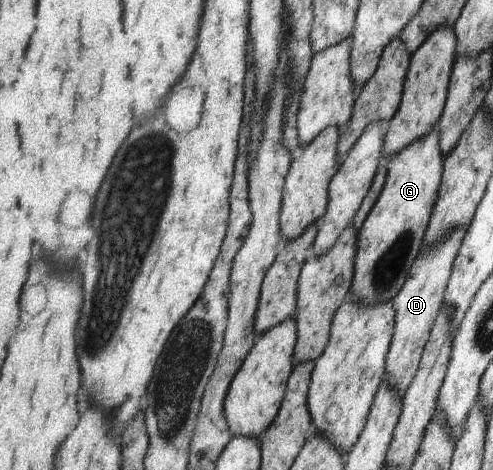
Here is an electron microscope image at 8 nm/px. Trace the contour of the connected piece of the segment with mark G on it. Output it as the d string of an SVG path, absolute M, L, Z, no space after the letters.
M435 125L427 135L413 141L411 145L403 147L393 157L382 159L386 167L383 187L373 207L367 213L367 217L363 220L362 227L356 231L353 277L349 293L357 303L363 305L375 303L377 305L391 301L407 277L407 272L419 252L419 247L421 247L429 215L431 215L435 199L437 199L437 187L441 181L444 157L441 157L441 153L439 153L437 141L439 141L439 128Z

